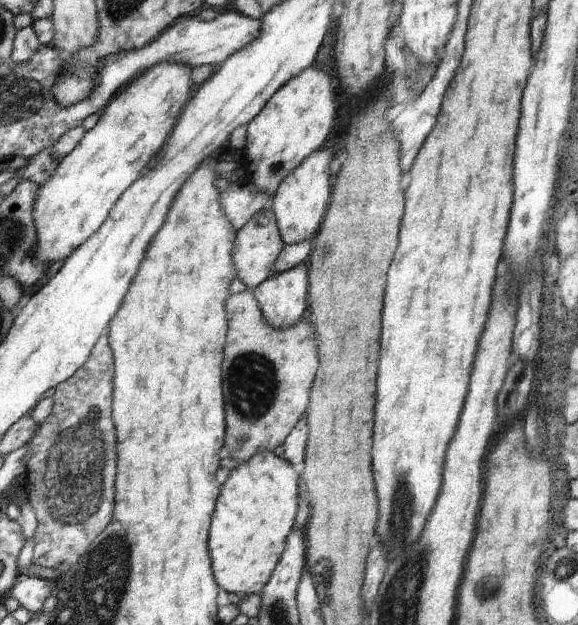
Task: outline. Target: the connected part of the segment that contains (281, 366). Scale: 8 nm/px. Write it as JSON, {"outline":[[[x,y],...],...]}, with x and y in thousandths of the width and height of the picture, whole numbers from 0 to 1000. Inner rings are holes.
{"outline":[[[433,466],[401,469],[389,485],[394,509],[394,538],[388,557],[388,582],[384,582],[384,627],[391,646],[391,701],[388,710],[398,720],[401,733],[429,738],[452,722],[474,722],[490,714],[498,694],[512,682],[519,666],[533,650],[536,621],[543,611],[543,598],[550,592],[547,573],[547,547],[543,528],[533,509],[522,509],[510,522],[486,528],[469,525],[452,502],[443,477]],[[408,646],[422,646],[426,659],[415,659]]]}

